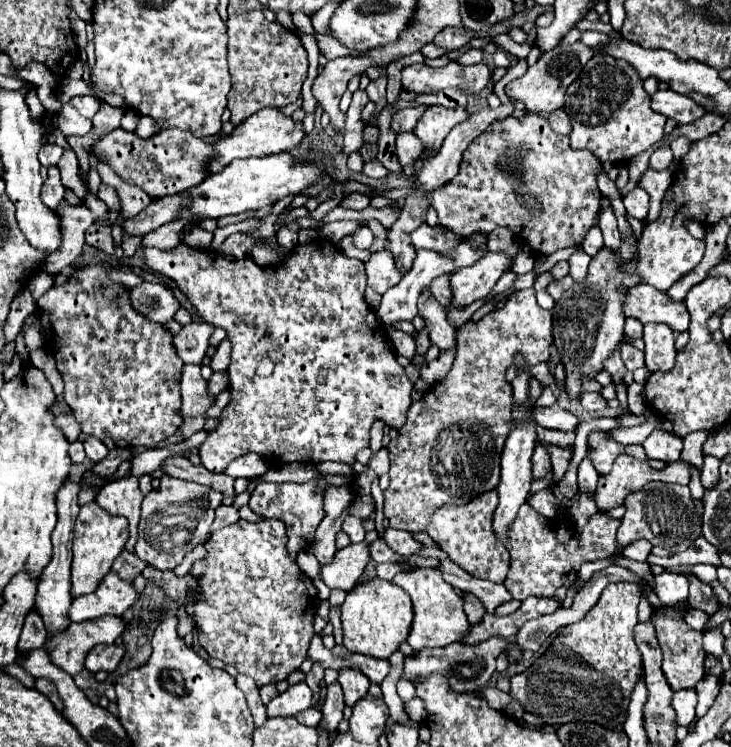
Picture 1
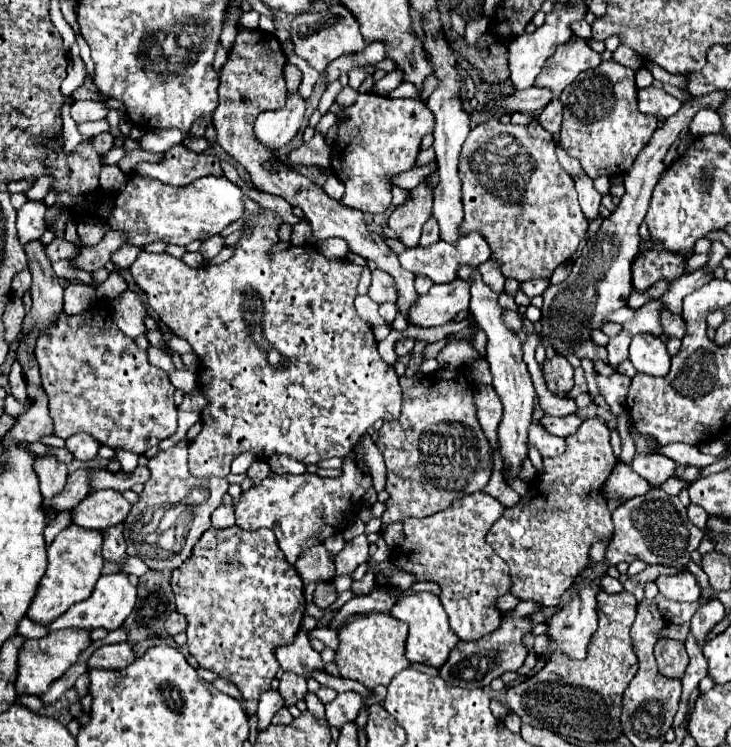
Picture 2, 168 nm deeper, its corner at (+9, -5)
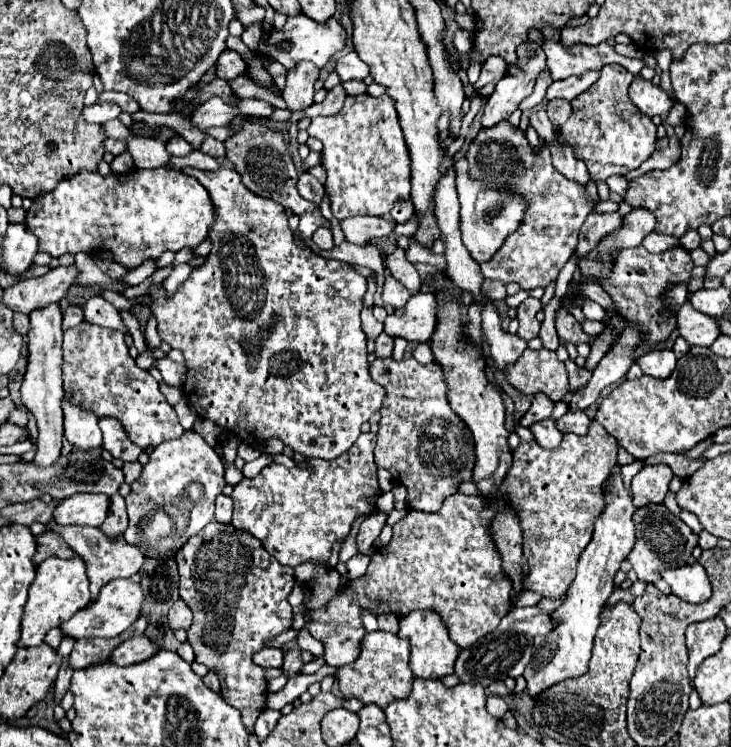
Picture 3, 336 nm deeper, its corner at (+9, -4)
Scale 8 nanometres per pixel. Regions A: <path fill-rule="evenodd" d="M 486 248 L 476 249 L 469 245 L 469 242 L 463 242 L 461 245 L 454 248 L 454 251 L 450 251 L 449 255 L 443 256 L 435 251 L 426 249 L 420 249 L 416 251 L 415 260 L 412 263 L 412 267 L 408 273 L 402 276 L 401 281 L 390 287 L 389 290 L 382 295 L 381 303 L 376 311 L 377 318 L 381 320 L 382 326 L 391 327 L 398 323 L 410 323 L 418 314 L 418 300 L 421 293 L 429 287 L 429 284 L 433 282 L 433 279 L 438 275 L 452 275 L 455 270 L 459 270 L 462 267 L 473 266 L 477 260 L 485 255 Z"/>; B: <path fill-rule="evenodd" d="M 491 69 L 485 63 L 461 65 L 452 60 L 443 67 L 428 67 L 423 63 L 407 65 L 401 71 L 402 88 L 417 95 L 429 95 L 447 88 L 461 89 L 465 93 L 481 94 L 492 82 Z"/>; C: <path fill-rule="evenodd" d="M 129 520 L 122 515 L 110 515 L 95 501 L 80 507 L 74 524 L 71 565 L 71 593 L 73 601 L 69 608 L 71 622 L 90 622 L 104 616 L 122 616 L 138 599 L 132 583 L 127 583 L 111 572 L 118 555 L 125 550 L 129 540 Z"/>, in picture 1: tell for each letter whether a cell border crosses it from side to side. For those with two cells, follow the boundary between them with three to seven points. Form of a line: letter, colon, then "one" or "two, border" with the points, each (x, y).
A: one
B: one
C: two, border (110, 572), (91, 592), (78, 594), (74, 598)

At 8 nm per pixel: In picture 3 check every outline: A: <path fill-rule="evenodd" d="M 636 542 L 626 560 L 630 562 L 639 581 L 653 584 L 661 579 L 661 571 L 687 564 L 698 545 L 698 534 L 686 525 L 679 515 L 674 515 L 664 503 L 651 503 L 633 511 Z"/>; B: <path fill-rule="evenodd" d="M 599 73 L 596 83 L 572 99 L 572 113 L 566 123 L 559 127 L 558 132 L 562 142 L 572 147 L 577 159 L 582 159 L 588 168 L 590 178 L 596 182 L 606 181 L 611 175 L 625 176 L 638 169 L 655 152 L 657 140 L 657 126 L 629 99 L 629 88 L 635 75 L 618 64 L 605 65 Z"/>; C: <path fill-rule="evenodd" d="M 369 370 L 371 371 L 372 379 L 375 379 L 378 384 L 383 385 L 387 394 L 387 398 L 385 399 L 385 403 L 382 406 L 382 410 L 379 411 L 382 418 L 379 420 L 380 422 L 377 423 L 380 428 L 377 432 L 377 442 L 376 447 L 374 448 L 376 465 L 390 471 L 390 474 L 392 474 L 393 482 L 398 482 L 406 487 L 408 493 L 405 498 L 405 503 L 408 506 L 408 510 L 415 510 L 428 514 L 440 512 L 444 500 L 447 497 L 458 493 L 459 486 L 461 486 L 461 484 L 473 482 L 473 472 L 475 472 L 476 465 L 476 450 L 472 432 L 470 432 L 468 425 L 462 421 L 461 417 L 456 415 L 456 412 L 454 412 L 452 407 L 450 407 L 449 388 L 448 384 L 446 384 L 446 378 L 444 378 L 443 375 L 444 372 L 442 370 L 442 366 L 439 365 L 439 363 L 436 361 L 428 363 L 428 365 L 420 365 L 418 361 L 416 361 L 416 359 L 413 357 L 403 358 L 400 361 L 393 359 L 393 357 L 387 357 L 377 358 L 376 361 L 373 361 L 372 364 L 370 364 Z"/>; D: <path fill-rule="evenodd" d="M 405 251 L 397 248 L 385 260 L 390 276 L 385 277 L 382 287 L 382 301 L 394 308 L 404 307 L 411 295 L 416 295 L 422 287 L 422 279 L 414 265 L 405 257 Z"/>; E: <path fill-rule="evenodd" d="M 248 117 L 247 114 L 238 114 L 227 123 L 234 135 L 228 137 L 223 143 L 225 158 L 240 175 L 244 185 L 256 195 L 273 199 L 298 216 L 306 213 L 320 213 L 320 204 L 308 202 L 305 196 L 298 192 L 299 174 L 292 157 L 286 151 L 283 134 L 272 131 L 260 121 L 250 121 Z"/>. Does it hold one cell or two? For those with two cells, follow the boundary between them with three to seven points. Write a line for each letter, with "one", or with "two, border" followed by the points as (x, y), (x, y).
A: one
B: one
C: one
D: two, border (390, 275), (401, 284), (411, 294)
E: one

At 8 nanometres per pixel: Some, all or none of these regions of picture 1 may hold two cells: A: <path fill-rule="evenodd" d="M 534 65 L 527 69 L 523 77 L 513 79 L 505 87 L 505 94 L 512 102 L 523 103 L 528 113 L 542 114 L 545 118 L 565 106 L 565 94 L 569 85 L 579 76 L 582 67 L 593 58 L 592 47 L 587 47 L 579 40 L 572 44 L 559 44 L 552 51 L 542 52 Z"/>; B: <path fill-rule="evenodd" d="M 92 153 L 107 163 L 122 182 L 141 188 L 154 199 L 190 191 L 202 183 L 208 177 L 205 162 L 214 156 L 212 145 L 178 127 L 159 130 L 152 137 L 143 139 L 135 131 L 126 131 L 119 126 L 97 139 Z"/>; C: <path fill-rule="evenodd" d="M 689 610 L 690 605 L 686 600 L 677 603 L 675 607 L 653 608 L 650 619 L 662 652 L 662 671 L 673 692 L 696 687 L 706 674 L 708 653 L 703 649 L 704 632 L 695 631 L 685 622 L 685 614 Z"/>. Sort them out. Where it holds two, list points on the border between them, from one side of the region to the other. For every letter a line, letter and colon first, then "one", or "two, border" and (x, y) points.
A: one
B: one
C: one

